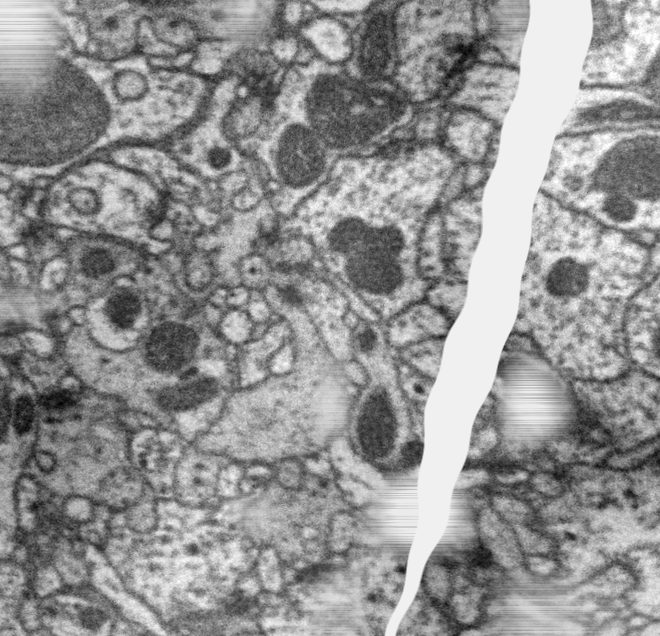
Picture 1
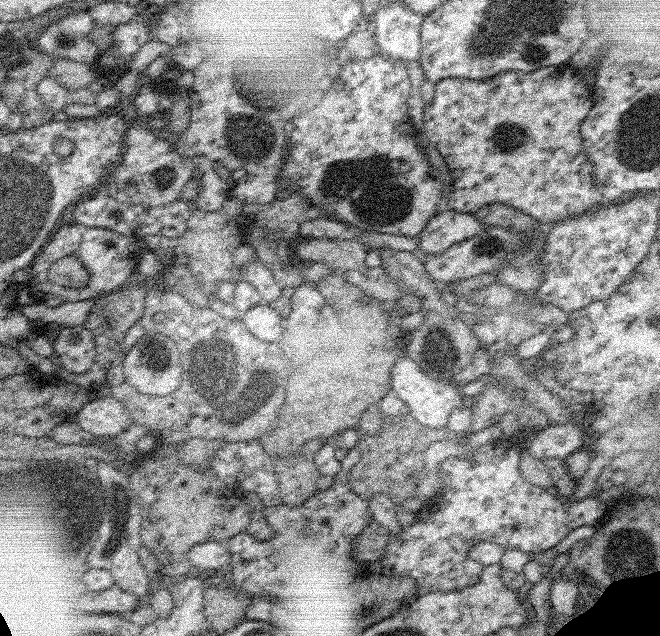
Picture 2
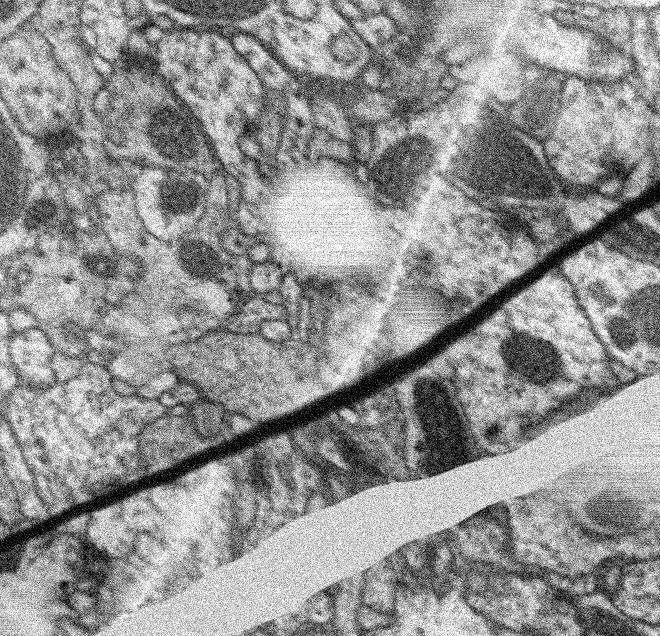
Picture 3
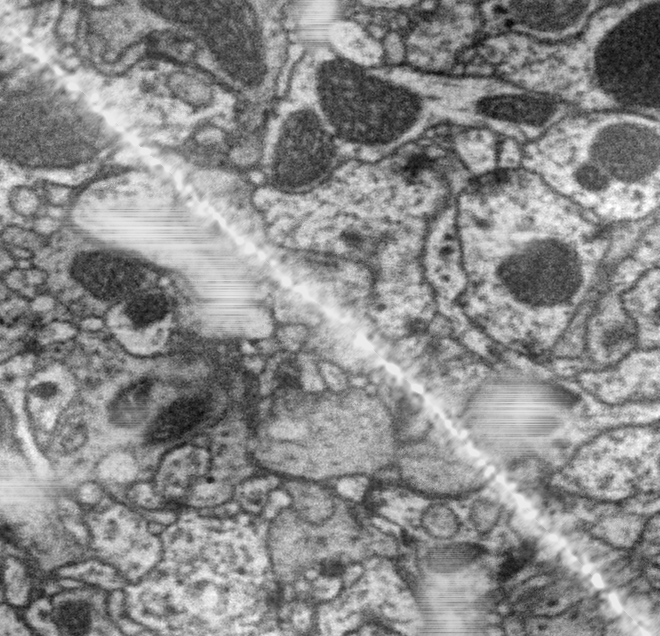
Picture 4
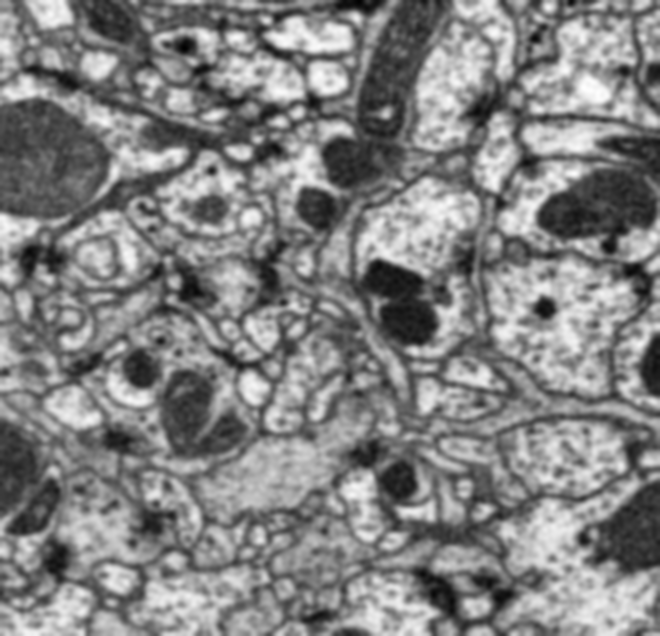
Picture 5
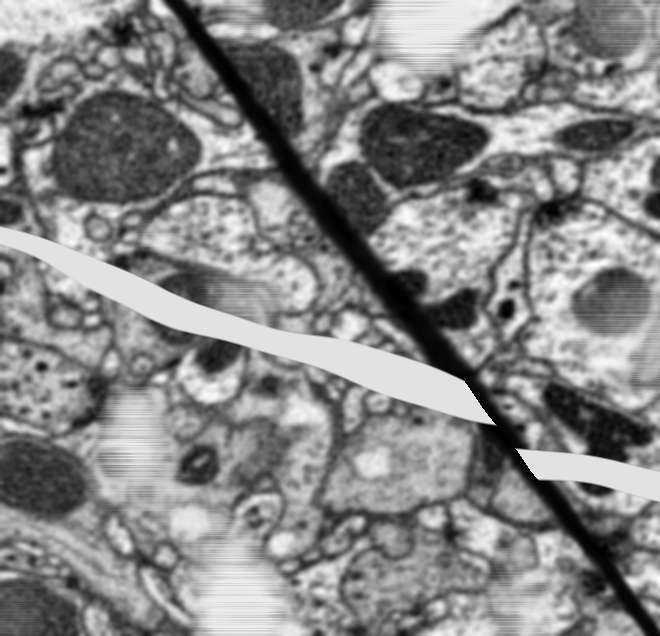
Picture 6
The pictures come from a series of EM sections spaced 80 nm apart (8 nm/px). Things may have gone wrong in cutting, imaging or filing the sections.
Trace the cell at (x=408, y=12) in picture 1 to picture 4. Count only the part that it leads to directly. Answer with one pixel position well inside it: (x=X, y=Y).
(x=432, y=45)

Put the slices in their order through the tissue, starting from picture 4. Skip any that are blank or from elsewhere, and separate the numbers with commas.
4, 6, 3, 1, 2, 5

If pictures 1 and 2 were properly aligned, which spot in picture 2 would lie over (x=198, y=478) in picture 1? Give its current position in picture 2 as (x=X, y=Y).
(x=293, y=471)

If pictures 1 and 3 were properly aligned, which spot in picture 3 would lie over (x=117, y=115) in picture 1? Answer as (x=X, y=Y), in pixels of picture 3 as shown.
(x=269, y=15)

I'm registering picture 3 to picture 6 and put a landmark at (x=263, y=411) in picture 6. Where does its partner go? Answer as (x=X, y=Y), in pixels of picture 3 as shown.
(x=184, y=270)

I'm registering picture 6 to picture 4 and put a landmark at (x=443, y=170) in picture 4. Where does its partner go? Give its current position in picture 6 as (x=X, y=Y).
(x=504, y=202)

